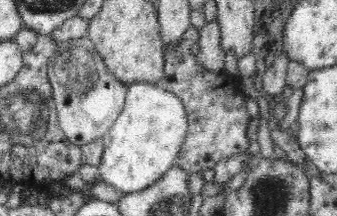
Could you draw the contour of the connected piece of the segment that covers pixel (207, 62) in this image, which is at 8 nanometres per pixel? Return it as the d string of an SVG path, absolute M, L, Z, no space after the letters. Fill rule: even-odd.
M217 19L216 22L205 23L199 34L197 44L200 46L200 53L196 55L197 62L212 73L224 71L226 56L224 50L222 50Z

